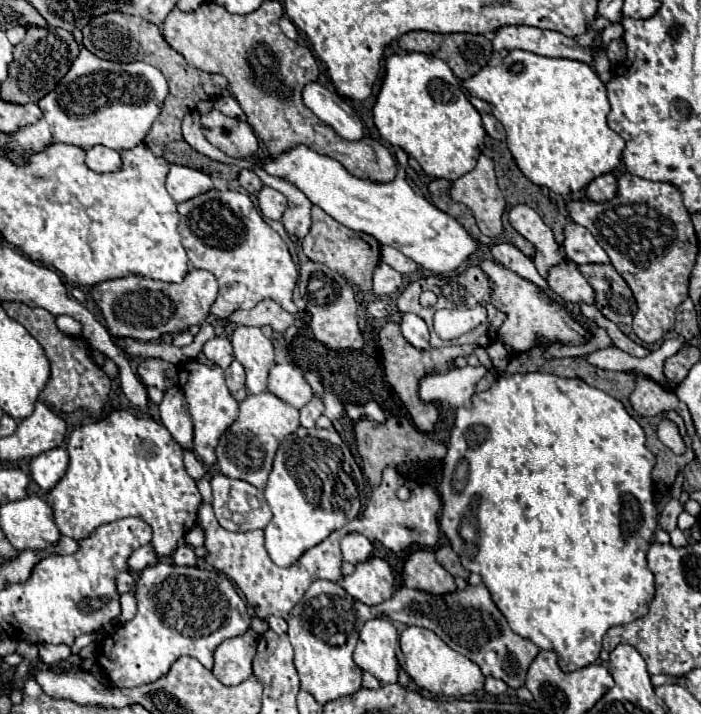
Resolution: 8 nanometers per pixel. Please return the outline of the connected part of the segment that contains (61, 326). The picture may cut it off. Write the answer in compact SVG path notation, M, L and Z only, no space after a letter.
M58 316L55 322L58 329L67 335L79 336L82 334L82 324L70 316Z

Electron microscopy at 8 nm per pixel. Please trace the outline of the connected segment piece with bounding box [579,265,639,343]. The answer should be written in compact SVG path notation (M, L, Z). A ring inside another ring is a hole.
M581 265L579 271L597 291L597 297L601 299L601 311L605 311L607 319L617 323L625 335L639 343L631 329L631 321L635 315L635 299L623 277L611 265Z

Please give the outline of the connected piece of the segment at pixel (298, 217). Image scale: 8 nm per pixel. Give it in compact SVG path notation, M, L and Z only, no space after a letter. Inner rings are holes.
M243 159L243 161L237 161L237 165L241 169L253 169L265 185L281 191L289 199L289 207L287 207L287 211L283 213L283 219L281 219L283 227L291 237L303 239L311 229L311 201L293 183L289 183L285 179L279 179L279 177L271 177L269 173L259 169L259 165L255 161L245 161Z

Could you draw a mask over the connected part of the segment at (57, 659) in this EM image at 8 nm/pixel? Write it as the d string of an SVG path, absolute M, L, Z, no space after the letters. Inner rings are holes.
M37 645L37 649L39 649L39 659L49 667L55 667L71 657L71 649L65 645Z

